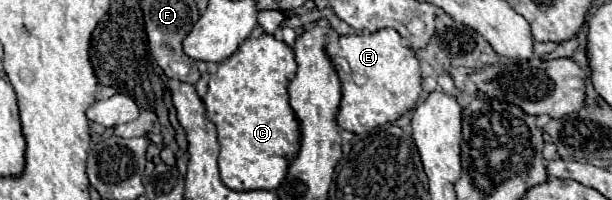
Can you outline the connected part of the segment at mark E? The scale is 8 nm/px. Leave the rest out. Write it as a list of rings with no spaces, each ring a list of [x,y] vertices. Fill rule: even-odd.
[[[382,29],[366,35],[340,35],[328,43],[328,53],[336,67],[336,73],[342,81],[342,103],[338,111],[338,125],[352,133],[362,133],[380,127],[384,123],[394,123],[406,111],[414,109],[422,93],[422,73],[420,61],[414,51],[406,45],[396,29]]]

